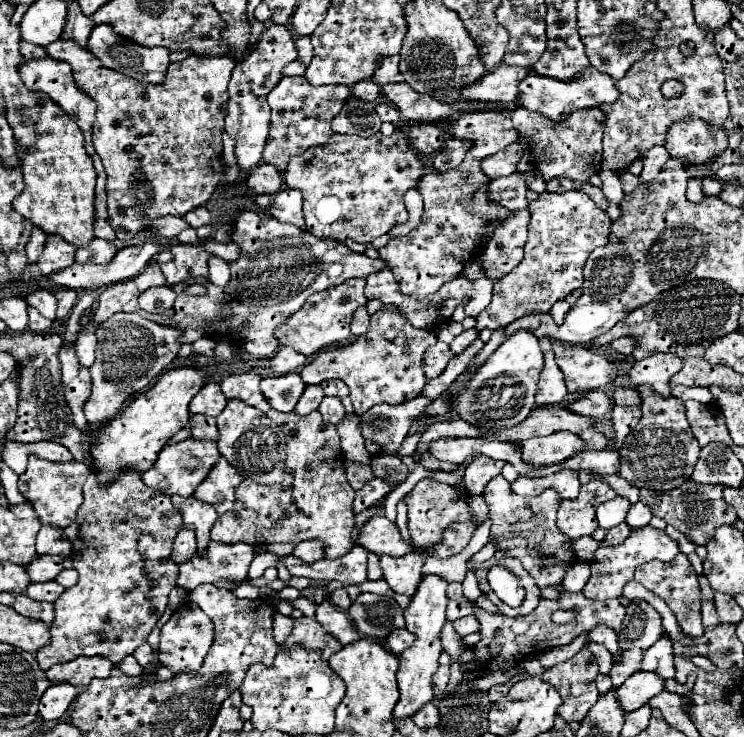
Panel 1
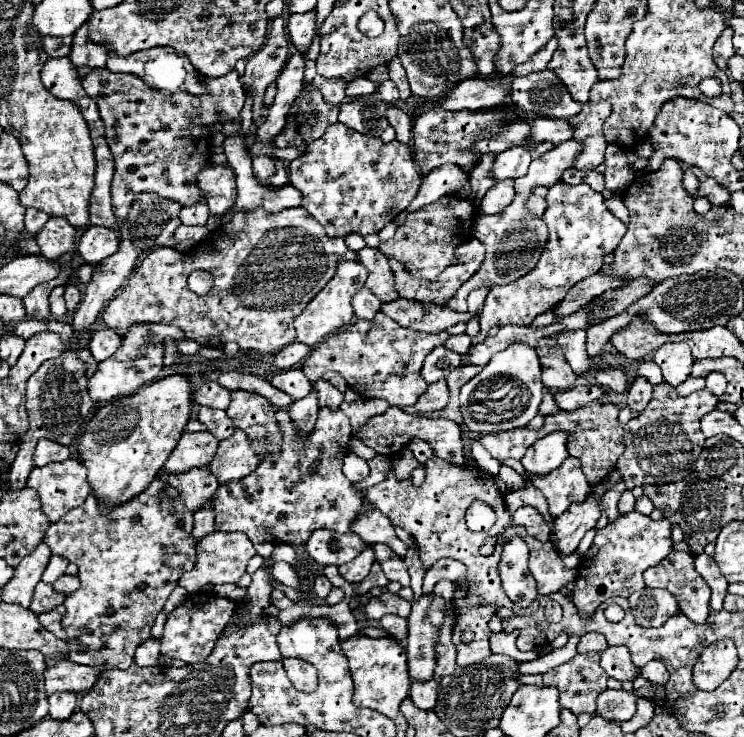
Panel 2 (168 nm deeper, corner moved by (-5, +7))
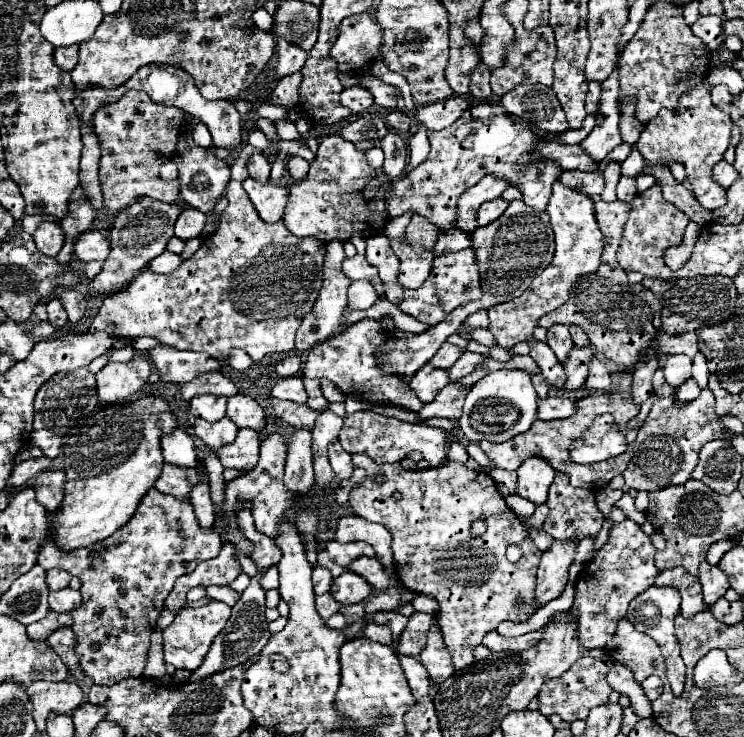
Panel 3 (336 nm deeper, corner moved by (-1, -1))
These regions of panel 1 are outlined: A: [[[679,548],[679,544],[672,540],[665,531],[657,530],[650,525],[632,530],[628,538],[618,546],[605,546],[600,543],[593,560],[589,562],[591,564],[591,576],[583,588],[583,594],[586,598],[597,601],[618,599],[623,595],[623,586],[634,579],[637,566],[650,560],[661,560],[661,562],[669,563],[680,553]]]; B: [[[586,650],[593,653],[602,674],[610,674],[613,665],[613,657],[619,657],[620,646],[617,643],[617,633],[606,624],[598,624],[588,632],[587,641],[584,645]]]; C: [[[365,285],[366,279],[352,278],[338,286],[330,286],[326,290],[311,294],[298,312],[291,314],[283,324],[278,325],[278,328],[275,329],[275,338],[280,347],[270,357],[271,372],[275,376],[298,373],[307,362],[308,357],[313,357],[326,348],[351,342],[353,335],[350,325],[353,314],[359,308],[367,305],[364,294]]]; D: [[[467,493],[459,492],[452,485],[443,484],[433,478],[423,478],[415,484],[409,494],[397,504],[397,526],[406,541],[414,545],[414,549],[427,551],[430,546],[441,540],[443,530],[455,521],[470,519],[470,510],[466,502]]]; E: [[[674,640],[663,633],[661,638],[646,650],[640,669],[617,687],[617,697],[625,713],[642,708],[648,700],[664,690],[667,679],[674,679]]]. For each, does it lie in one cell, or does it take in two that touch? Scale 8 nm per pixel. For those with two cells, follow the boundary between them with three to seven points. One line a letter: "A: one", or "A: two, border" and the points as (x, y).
A: one
B: two, border (587, 641), (602, 643), (614, 656)
C: two, border (280, 346), (292, 347), (307, 357)
D: two, border (405, 499), (407, 531), (411, 541)
E: two, border (639, 669), (656, 671), (666, 680)

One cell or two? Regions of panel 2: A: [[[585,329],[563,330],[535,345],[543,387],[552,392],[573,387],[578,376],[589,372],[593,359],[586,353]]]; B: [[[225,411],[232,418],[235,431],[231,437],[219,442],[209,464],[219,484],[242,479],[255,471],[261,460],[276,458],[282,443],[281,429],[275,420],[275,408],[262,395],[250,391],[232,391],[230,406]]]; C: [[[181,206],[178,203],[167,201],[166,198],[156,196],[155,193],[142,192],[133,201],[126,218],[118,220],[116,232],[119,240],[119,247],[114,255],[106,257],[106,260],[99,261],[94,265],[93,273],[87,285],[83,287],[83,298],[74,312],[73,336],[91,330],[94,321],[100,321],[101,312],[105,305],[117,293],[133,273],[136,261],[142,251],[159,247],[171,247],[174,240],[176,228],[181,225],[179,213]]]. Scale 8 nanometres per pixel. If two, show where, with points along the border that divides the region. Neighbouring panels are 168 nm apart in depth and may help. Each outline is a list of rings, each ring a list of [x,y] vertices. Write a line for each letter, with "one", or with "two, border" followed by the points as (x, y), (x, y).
A: two, border (555, 336), (554, 339), (565, 357), (565, 361), (578, 375)
B: two, border (235, 428), (239, 428), (245, 434), (260, 460)
C: one

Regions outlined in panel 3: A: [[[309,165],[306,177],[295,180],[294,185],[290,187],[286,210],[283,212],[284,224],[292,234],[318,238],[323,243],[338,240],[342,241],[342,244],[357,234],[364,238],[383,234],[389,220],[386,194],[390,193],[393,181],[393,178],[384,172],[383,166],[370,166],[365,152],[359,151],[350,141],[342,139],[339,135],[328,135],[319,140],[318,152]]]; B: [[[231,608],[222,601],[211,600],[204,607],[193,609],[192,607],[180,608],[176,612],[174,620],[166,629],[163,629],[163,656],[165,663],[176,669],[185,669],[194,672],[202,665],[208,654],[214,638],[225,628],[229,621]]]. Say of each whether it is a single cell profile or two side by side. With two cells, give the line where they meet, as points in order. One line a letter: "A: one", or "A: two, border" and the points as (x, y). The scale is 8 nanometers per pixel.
A: one
B: one

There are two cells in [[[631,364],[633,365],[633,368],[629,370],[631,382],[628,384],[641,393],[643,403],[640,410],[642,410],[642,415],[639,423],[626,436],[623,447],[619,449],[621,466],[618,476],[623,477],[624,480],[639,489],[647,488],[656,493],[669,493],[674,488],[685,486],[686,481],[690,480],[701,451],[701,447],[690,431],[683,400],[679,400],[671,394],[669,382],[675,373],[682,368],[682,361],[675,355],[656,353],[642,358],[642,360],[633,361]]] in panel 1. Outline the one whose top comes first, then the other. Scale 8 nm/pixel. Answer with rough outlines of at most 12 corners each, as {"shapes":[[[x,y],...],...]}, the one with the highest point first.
{"shapes":[[[656,353],[631,364],[629,386],[671,397],[678,356]],[[640,387],[618,476],[669,493],[701,447],[683,400]]]}

